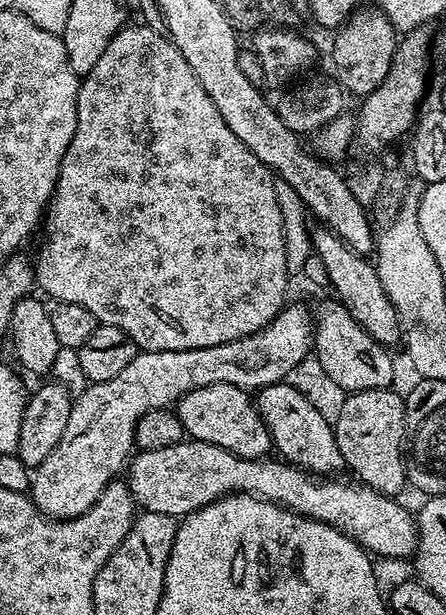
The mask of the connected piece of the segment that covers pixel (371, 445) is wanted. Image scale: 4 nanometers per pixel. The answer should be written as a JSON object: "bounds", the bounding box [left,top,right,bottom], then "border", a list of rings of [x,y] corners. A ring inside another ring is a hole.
{"bounds":[333,388,409,498],"border":[[[394,388],[366,389],[344,396],[339,414],[333,417],[333,428],[337,439],[337,451],[341,451],[344,466],[348,470],[352,469],[359,476],[356,478],[373,491],[384,493],[386,497],[398,498],[399,492],[409,485],[409,465],[405,460],[405,438],[408,436],[409,426],[404,398],[400,394],[398,397],[395,392]]]}

